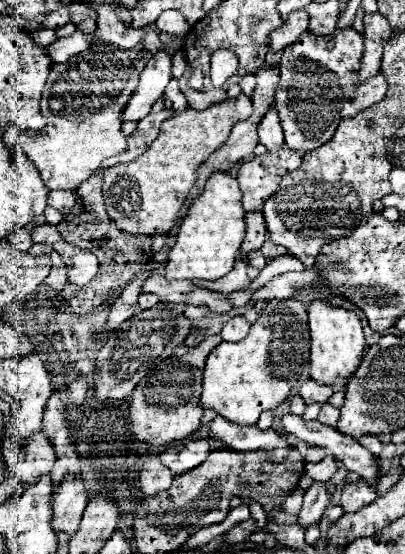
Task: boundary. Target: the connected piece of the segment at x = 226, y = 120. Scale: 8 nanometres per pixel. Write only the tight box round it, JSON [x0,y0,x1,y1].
[102,95,252,235]

